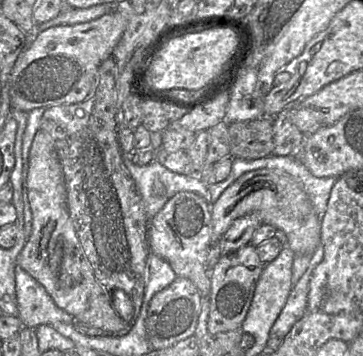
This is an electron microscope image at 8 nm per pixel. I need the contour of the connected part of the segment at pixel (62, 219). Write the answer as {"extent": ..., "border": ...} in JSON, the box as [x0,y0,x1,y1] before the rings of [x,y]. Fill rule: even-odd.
{"extent":[16,128,132,332],"border":[[[40,128],[36,132],[30,148],[27,186],[32,212],[32,232],[18,254],[16,263],[43,285],[55,304],[73,318],[91,327],[110,332],[118,332],[124,330],[127,326],[131,326],[132,324],[129,323],[132,316],[120,317],[115,308],[114,299],[110,297],[108,290],[96,278],[93,268],[81,247],[67,209],[66,186],[61,164],[52,138]]]}

